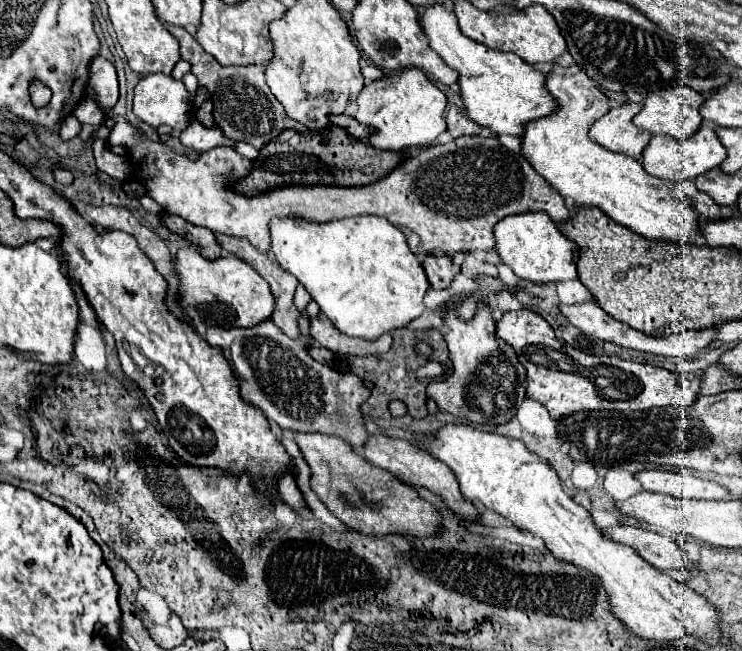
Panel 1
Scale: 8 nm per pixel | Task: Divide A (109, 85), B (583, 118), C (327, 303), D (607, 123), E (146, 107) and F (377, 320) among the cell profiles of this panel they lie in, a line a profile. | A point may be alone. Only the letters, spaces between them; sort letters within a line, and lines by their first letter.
A
B
C F
D
E

